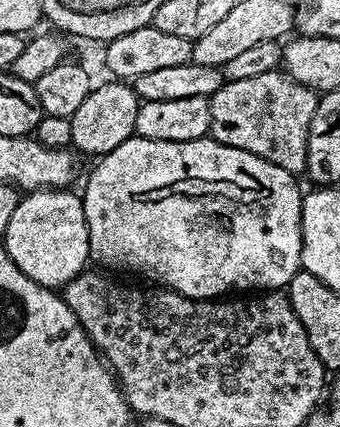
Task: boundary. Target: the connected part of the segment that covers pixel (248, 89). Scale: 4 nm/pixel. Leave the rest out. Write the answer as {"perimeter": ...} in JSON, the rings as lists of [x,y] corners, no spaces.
{"perimeter":[[[273,71],[262,75],[250,75],[250,79],[225,80],[224,86],[210,98],[208,106],[210,107],[208,131],[211,140],[226,147],[250,151],[250,155],[258,155],[294,175],[303,174],[307,170],[310,123],[314,119],[314,111],[320,106],[317,90],[298,83],[283,71]]]}

